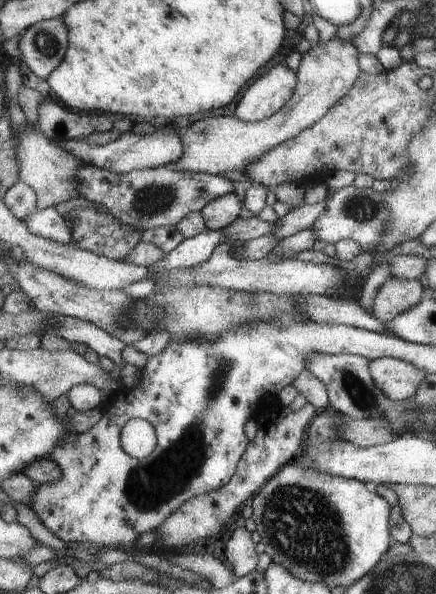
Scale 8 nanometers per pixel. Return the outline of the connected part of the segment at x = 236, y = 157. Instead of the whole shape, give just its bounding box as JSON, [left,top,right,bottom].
[173,37,361,175]

